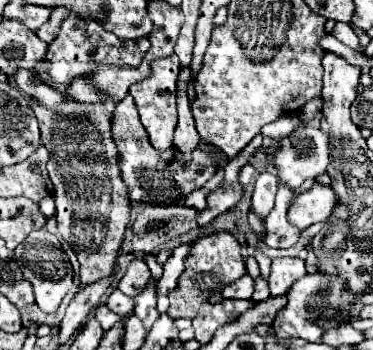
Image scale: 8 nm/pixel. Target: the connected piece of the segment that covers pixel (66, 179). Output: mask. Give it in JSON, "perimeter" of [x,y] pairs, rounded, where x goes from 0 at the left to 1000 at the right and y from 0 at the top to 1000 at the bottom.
{"perimeter":[[[174,274],[174,297],[164,309],[121,309],[105,303],[99,291],[83,297],[105,360],[110,360],[110,411],[131,429],[131,503],[147,531],[147,589],[153,589],[153,646],[174,691],[201,714],[212,754],[217,754],[217,817],[260,806],[282,789],[298,783],[303,749],[319,731],[324,691],[330,691],[330,663],[346,634],[346,560],[340,537],[324,514],[319,480],[314,480],[314,423],[298,394],[298,331],[311,294],[287,283],[279,297],[244,300],[206,291],[185,274]]]}

